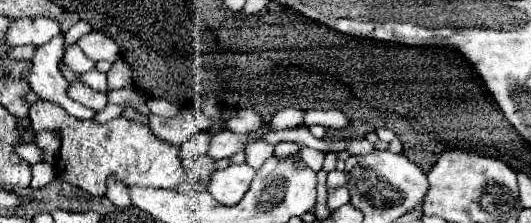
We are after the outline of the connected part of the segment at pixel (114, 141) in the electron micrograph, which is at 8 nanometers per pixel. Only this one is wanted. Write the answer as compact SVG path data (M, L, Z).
M40 101L30 107L30 125L34 133L56 131L62 137L60 159L56 163L58 177L74 187L84 189L90 195L106 195L108 177L116 177L126 187L158 187L174 189L186 175L178 157L178 147L160 141L152 135L148 125L128 121L124 117L112 119L108 123L78 121L72 119L60 105L50 101Z

